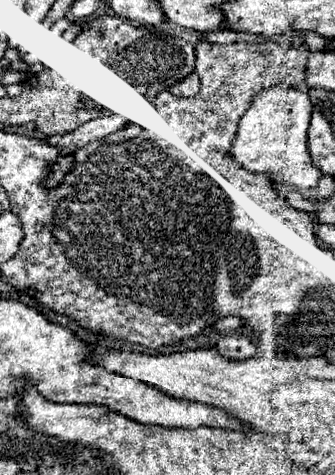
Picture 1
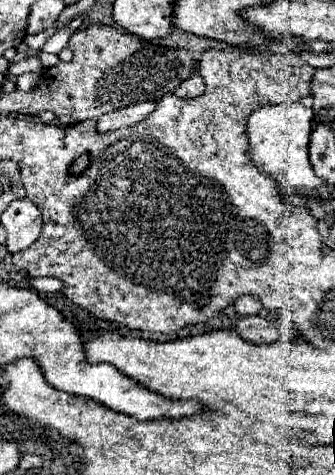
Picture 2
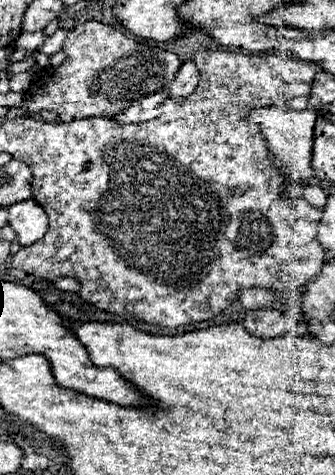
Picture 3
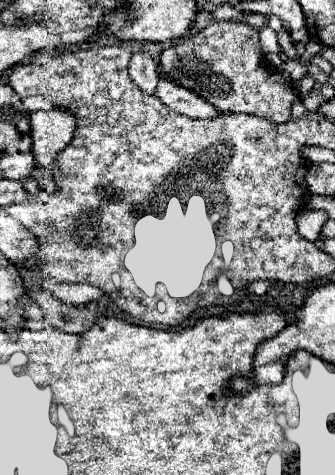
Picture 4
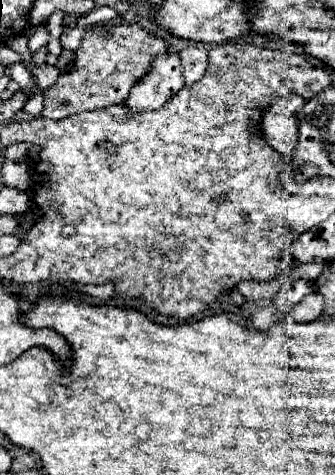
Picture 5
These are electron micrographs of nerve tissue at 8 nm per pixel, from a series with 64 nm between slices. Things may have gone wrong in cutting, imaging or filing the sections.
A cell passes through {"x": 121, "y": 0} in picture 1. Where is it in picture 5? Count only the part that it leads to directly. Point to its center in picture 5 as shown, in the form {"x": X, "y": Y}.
{"x": 192, "y": 11}

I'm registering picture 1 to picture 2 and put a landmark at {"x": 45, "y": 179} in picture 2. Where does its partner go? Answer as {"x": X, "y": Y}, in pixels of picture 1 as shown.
{"x": 27, "y": 189}

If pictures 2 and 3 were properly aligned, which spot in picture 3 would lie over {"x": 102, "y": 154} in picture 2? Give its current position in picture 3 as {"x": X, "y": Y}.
{"x": 108, "y": 154}

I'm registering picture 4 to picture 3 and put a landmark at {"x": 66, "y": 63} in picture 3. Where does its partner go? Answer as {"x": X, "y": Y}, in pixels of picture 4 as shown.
{"x": 262, "y": 63}

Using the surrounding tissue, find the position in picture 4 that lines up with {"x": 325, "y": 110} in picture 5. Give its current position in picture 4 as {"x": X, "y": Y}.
{"x": 9, "y": 110}

